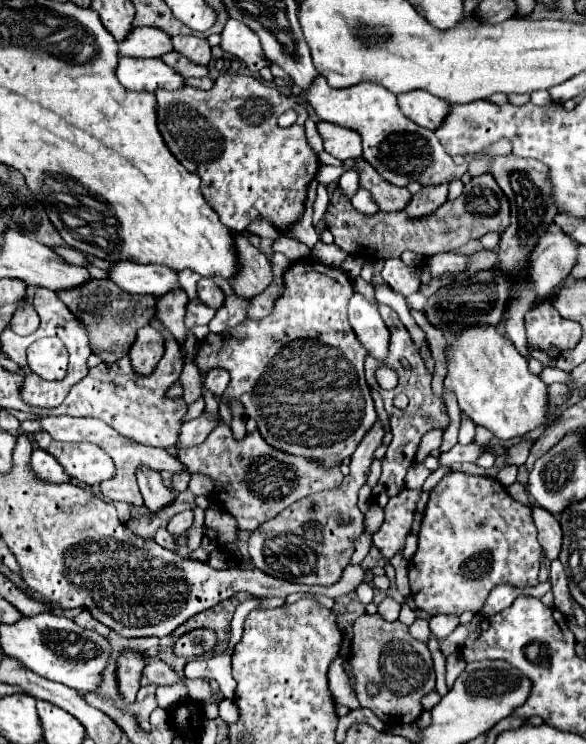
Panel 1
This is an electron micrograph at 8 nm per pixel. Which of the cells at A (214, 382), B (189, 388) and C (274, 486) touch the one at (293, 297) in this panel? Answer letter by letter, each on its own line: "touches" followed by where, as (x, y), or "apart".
A: touches (226, 371)
B: touches (197, 367)
C: touches (294, 454)

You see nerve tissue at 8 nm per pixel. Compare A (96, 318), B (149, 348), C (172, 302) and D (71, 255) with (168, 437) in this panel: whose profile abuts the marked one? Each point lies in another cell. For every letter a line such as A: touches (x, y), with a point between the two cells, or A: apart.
A: touches (116, 360)
B: touches (160, 358)
C: touches (168, 331)
D: apart

